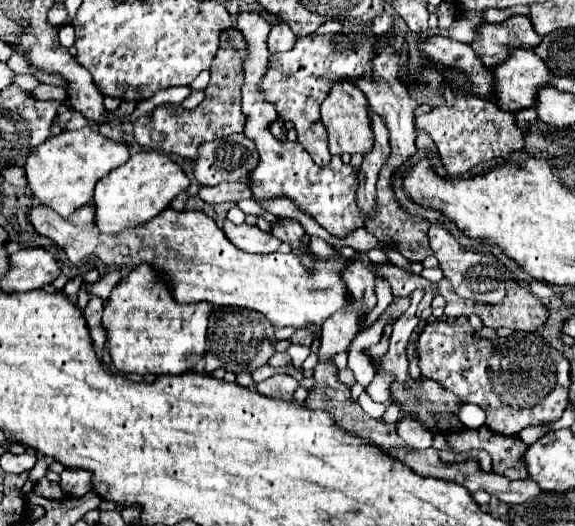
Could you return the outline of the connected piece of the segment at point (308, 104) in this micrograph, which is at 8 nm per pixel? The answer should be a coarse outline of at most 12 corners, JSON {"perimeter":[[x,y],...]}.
{"perimeter":[[395,31],[297,37],[261,79],[279,119],[319,167],[331,161],[319,115],[335,81],[371,75]]}

